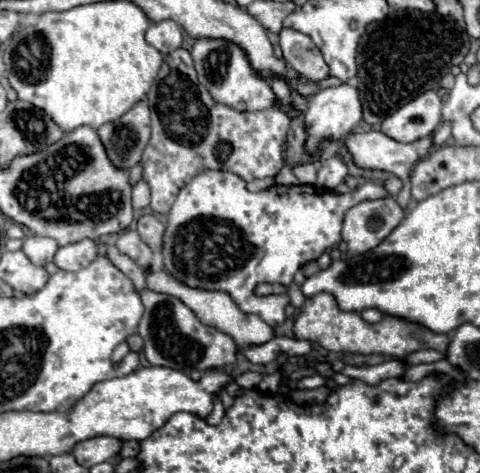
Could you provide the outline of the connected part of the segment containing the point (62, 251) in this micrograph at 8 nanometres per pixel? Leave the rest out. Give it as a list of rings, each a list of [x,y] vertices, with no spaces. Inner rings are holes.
[[[78,240],[74,244],[58,248],[58,252],[54,256],[54,264],[60,270],[80,270],[80,268],[88,266],[96,256],[98,256],[98,252],[96,252],[94,240]]]

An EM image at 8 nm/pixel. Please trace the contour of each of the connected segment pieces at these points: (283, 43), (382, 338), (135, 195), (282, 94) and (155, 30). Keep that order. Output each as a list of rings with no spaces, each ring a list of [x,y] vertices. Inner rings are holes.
[[[282,28],[280,32],[280,48],[284,52],[284,60],[306,80],[322,82],[330,76],[330,68],[322,58],[322,52],[312,44],[306,34],[300,34],[290,28]]]
[[[320,292],[308,298],[300,310],[300,316],[294,322],[294,334],[298,340],[310,340],[332,352],[358,352],[358,354],[386,354],[394,358],[404,358],[422,348],[434,348],[444,352],[450,336],[436,334],[418,322],[410,322],[398,316],[384,316],[376,324],[362,320],[358,312],[342,312],[336,304],[336,298],[328,292]]]
[[[142,178],[142,180],[134,186],[134,190],[132,190],[132,206],[134,206],[136,210],[144,210],[144,208],[148,208],[148,204],[150,204],[148,182]]]
[[[272,76],[272,80],[270,80],[270,86],[272,86],[274,94],[278,96],[278,100],[280,100],[282,104],[290,106],[292,98],[290,98],[290,90],[288,90],[288,84],[286,84],[286,80],[284,80],[282,76]]]
[[[162,20],[148,28],[146,42],[160,50],[164,56],[182,44],[182,30],[174,20]]]

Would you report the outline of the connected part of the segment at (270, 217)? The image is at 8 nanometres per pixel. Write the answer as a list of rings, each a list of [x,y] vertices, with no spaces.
[[[204,170],[180,190],[170,208],[162,248],[164,266],[192,288],[228,292],[242,312],[258,314],[268,326],[276,328],[286,320],[284,308],[290,304],[288,294],[258,298],[252,292],[254,286],[258,282],[290,286],[294,274],[304,264],[318,260],[342,240],[340,230],[348,208],[386,196],[386,188],[374,182],[366,182],[348,194],[304,184],[274,184],[268,190],[250,192],[244,180],[232,172]]]

